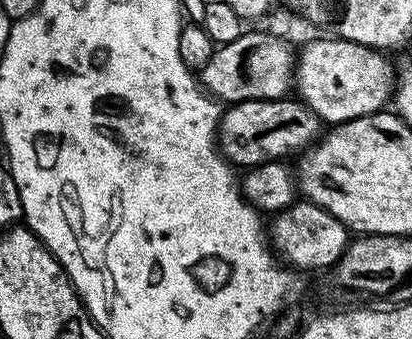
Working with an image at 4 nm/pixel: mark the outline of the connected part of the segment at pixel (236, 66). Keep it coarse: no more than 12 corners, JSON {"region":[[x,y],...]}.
{"region":[[244,31],[216,48],[201,84],[220,103],[292,92],[296,50]]}

